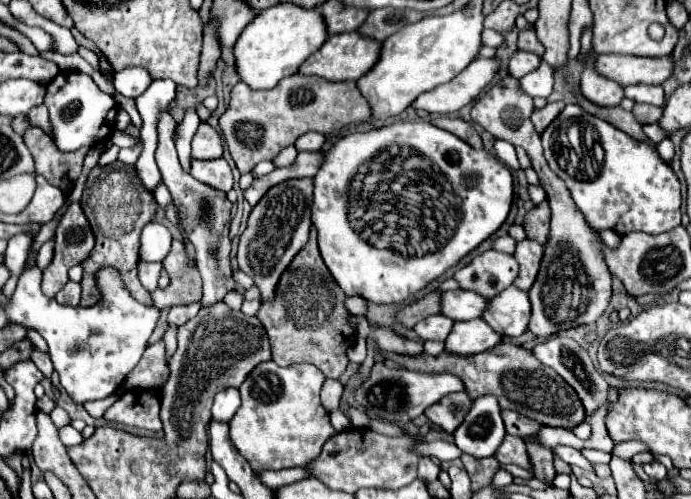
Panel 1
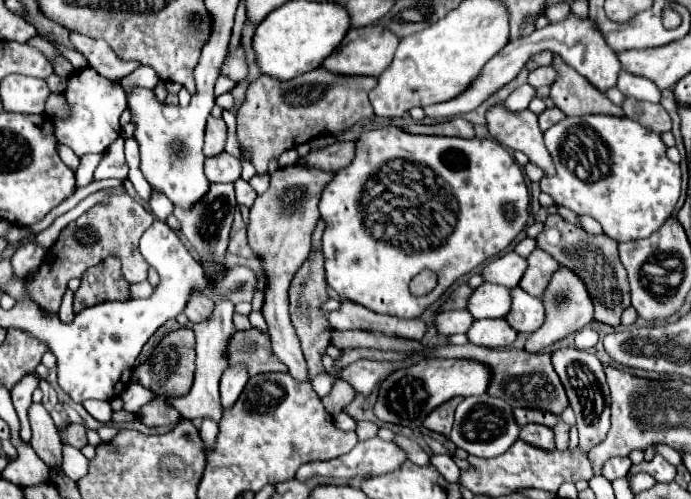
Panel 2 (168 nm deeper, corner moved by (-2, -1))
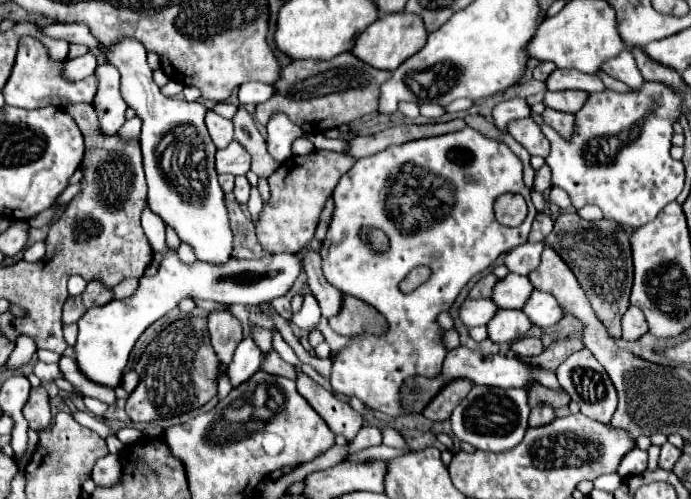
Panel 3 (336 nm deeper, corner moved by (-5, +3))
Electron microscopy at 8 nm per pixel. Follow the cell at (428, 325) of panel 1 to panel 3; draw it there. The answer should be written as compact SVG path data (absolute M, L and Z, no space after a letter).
M466 299L460 307L460 319L468 327L486 325L496 311L498 307L492 303L492 299Z

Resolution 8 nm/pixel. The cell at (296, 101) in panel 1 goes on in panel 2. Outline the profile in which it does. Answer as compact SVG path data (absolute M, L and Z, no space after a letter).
M317 67L291 81L277 81L267 75L251 81L241 107L237 109L237 137L249 151L257 173L265 173L269 161L321 135L337 135L361 119L373 117L367 93L377 85L375 77L343 77Z

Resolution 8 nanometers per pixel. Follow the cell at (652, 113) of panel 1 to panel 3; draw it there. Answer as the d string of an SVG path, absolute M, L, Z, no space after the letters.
M600 71L600 73L596 73L600 79L602 79L602 83L606 85L606 89L614 89L614 91L618 91L618 93L624 93L624 91L630 91L624 83L620 83L620 81L616 81L616 79L612 79L610 75L606 75L604 71Z

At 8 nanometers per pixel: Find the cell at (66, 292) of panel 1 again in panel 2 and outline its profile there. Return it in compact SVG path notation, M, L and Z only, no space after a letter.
M67 289L63 295L63 303L59 307L59 317L61 317L61 321L71 321L73 315L75 315L73 313L73 291Z

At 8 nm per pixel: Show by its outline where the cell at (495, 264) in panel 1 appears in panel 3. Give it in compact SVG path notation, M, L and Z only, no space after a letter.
M524 243L514 247L512 251L506 253L504 265L518 275L528 275L540 265L540 255L542 255L544 243Z

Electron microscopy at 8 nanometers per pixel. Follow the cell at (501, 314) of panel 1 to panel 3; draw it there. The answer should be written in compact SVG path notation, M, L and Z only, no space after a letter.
M532 291L528 303L524 305L522 311L538 327L552 327L552 325L556 325L564 317L562 307L556 301L556 297L548 295L544 291Z

